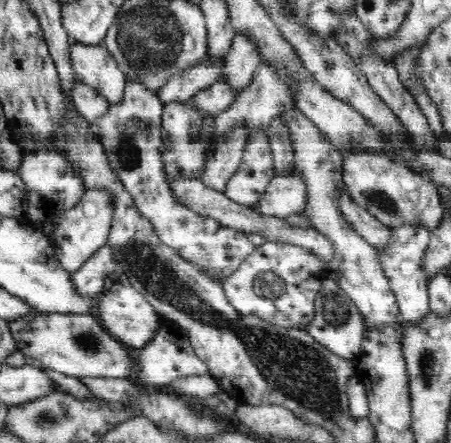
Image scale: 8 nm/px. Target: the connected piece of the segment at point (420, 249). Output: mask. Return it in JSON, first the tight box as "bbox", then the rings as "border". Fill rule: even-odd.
{"bbox":[378,224,431,324],"border":[[[404,224],[397,228],[390,228],[392,238],[389,244],[386,244],[382,250],[378,251],[380,265],[386,277],[392,293],[394,293],[399,306],[399,317],[405,324],[419,324],[429,315],[428,279],[425,271],[422,271],[421,264],[426,254],[428,243],[431,239],[430,230],[425,230],[419,224]]]}

